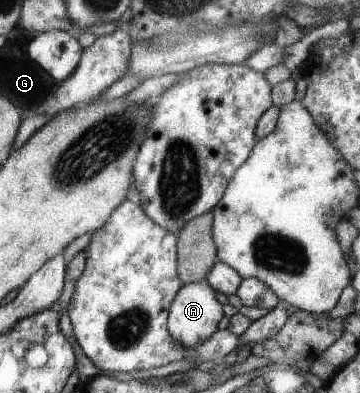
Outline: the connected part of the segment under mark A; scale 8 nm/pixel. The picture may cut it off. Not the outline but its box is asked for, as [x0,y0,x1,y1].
[167,280,222,347]

